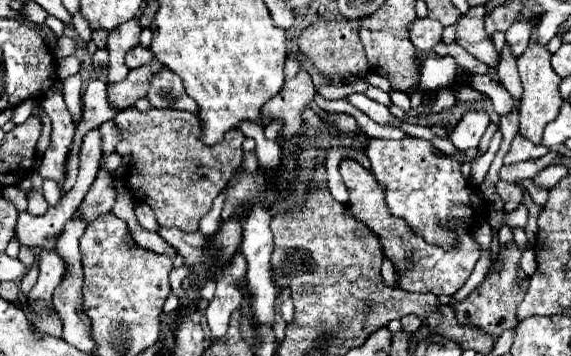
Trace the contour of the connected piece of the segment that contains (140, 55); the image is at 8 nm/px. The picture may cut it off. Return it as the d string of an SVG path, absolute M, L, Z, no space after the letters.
M137 45L135 49L131 49L131 51L127 53L127 57L125 57L125 65L127 65L129 69L135 69L135 67L141 67L141 65L151 63L153 59L155 59L155 57L153 57L151 49L145 49L145 47Z

